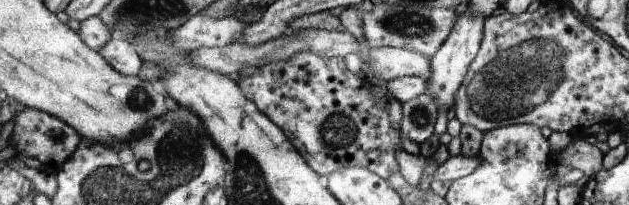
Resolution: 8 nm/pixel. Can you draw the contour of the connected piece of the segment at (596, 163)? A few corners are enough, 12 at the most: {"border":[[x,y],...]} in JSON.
{"border":[[579,139],[556,154],[559,166],[594,178],[603,169],[597,145]]}

